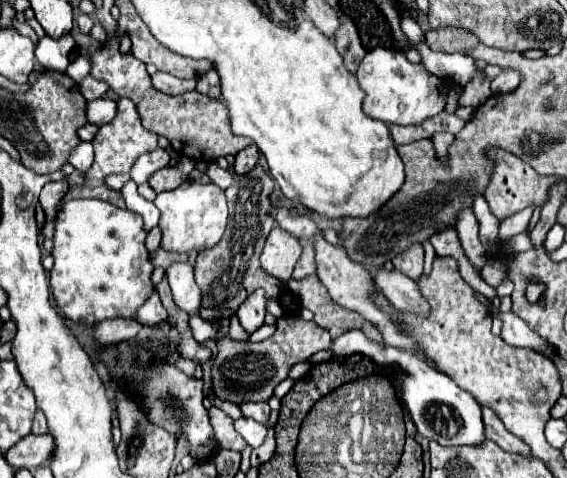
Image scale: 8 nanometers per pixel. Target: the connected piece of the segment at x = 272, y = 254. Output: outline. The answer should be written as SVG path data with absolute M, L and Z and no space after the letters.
M275 227L265 241L259 261L263 271L267 271L269 275L273 275L279 281L289 281L299 257L301 257L301 243L297 243L293 235Z

